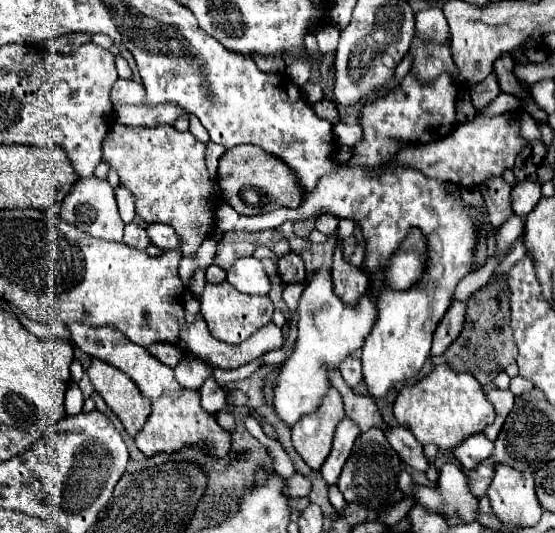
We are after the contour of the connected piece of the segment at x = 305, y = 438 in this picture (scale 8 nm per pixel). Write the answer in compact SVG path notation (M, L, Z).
M332 387L324 397L320 409L302 417L292 427L292 443L298 455L312 467L320 469L332 449L332 439L340 419L344 417L344 405L340 393Z

